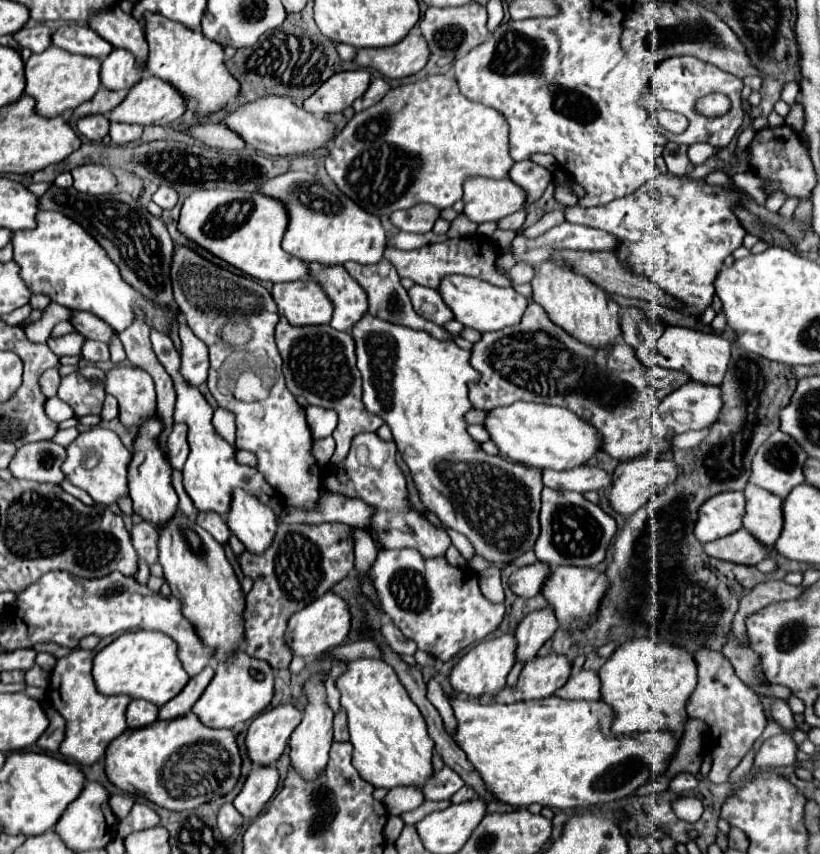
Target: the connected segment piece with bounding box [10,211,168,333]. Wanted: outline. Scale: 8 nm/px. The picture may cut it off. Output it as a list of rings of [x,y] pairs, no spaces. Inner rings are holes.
[[[38,211],[36,229],[14,231],[10,243],[14,247],[14,261],[20,265],[20,277],[30,293],[42,293],[68,309],[90,311],[118,333],[132,323],[132,305],[140,305],[148,317],[148,325],[164,333],[168,313],[156,309],[150,301],[144,301],[140,293],[124,283],[120,271],[112,265],[112,259],[104,249],[100,249],[100,245],[70,217],[56,211]]]

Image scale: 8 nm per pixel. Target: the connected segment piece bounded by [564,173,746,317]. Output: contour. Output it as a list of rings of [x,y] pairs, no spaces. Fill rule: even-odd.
[[[658,175],[656,179],[644,183],[636,193],[622,197],[620,201],[610,201],[608,205],[600,207],[566,207],[564,215],[570,223],[582,223],[596,229],[606,229],[616,237],[616,247],[612,249],[618,253],[618,259],[632,269],[632,273],[648,277],[658,289],[666,291],[670,297],[682,303],[680,309],[676,309],[682,315],[700,317],[708,305],[712,305],[714,297],[714,279],[728,255],[732,255],[734,249],[742,245],[744,229],[740,229],[740,221],[732,217],[732,201],[738,203],[738,195],[732,189],[732,193],[724,193],[724,187],[710,187],[702,179],[700,181],[688,181],[684,177],[676,175]]]

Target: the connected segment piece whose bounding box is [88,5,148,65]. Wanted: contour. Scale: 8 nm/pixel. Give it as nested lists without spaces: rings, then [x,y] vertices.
[[[118,5],[102,9],[88,19],[88,27],[114,47],[128,49],[136,55],[140,65],[146,65],[148,43],[144,41],[144,27],[132,15],[124,13]]]

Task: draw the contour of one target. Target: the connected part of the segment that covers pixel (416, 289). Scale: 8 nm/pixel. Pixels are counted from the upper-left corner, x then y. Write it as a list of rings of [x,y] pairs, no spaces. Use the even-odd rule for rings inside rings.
[[[414,285],[408,291],[408,295],[412,299],[414,311],[420,317],[424,317],[424,319],[428,319],[428,321],[432,321],[436,325],[444,325],[446,321],[454,319],[450,315],[450,309],[444,305],[444,301],[442,301],[442,297],[438,295],[436,289],[428,289],[428,287],[422,287],[422,285]]]

